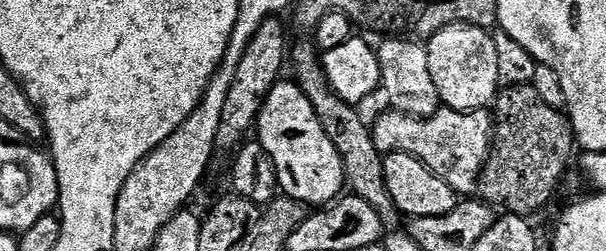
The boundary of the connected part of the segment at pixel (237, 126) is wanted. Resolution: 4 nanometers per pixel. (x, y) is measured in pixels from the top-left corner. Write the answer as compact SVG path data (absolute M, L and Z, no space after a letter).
M280 17L267 19L259 32L255 32L251 44L247 44L247 52L243 52L239 69L231 78L231 92L227 92L227 101L223 103L223 120L215 136L215 147L218 151L236 151L246 141L245 133L248 130L250 133L256 127L265 97L282 77L281 69L285 66L285 58L287 62L287 50L285 54L285 26L281 21Z

